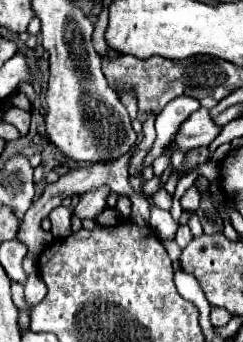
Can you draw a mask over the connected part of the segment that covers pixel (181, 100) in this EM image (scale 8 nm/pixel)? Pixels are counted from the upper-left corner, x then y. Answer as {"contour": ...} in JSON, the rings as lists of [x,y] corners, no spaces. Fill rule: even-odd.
{"contour":[[[179,96],[179,98],[173,98],[161,110],[161,114],[157,114],[157,146],[153,146],[153,154],[149,154],[149,158],[145,158],[145,166],[151,166],[151,162],[157,156],[165,154],[167,144],[171,142],[171,138],[175,138],[181,122],[185,122],[185,118],[189,118],[189,114],[193,114],[197,108],[199,108],[197,98]]]}

